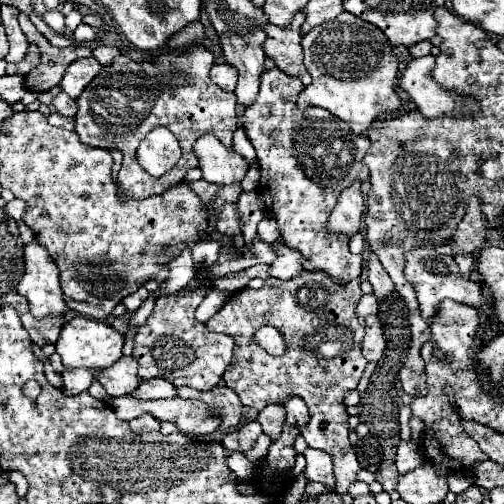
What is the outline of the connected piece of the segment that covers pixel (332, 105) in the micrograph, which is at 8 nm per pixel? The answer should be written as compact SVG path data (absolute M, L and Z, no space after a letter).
M341 12L339 18L319 24L305 34L301 46L305 68L313 82L299 94L299 110L305 110L307 106L325 108L333 116L345 120L355 134L363 134L379 114L399 110L401 98L395 92L399 62L385 34L373 24L367 24L349 12Z

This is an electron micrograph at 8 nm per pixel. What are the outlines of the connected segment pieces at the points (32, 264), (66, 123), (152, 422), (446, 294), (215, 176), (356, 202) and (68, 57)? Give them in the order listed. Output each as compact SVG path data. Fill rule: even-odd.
M37 242L25 244L25 274L17 286L17 294L29 300L31 314L43 318L47 314L67 314L63 292L59 286L59 268L51 262L47 250Z
M53 112L53 114L49 116L49 124L51 124L51 126L57 126L57 128L65 128L65 130L73 130L73 126L75 126L73 118L59 116L57 112Z
M143 414L143 416L139 416L139 418L133 418L131 422L129 422L129 426L131 426L131 430L133 432L151 432L151 430L159 430L159 420L155 418L155 416L151 416L151 414Z
M413 248L405 252L405 278L407 282L415 288L417 292L417 302L419 302L419 310L421 316L429 322L437 310L437 304L445 298L461 302L461 304L469 304L469 306L479 306L483 296L481 296L481 286L465 280L463 276L459 276L459 268L453 260L453 256L443 256L437 254L435 248Z
M203 134L195 142L193 152L203 172L203 180L213 184L237 184L249 168L249 162L241 154L221 144L213 134Z
M353 182L339 194L337 206L331 212L329 218L331 234L347 234L347 236L357 234L361 226L363 210L365 210L365 198L359 190L359 182Z
M19 14L19 26L27 40L39 48L41 62L25 76L25 88L33 92L47 92L53 86L57 86L63 78L63 72L67 66L77 58L91 56L89 48L55 48L49 44L49 40L31 24L27 14Z

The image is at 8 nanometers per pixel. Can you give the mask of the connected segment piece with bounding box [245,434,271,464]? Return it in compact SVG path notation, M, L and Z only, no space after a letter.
M261 434L261 438L255 442L255 446L253 446L249 452L245 452L247 460L251 460L251 462L255 462L255 464L257 464L257 462L261 462L261 460L267 456L269 444L271 444L269 436L267 436L267 434Z

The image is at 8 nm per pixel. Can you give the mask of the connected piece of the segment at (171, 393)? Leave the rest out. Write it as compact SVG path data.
M151 378L143 380L135 392L131 392L133 398L137 400L157 400L157 398L175 398L175 386L169 382L163 382L163 378Z

